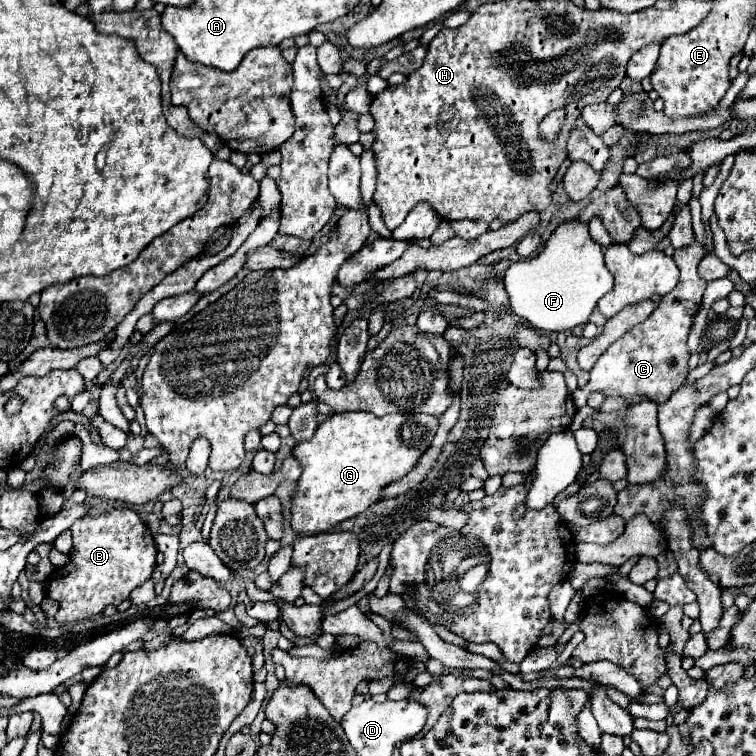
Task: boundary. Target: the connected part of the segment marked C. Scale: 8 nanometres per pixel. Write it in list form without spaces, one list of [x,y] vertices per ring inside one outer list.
[[[700,243],[690,245],[688,249],[674,251],[674,261],[680,269],[678,285],[662,297],[662,301],[646,321],[638,323],[626,335],[614,341],[608,347],[608,351],[596,361],[596,365],[590,371],[590,383],[572,393],[576,408],[587,404],[588,393],[592,391],[602,391],[606,397],[622,399],[644,395],[656,403],[664,403],[672,395],[672,391],[676,391],[684,383],[686,375],[690,373],[688,359],[692,355],[686,341],[692,321],[700,309],[702,293],[706,289],[706,281],[698,275],[698,263],[704,255],[706,253]]]

